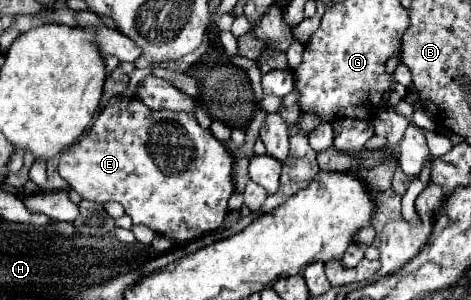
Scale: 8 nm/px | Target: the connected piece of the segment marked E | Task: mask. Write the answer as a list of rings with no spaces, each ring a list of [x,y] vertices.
[[[111,97],[107,107],[101,111],[99,119],[93,123],[93,127],[85,133],[85,137],[81,141],[77,141],[77,145],[69,147],[61,159],[59,159],[59,175],[83,197],[95,203],[107,203],[107,201],[117,201],[125,207],[125,213],[133,219],[135,225],[145,225],[151,227],[153,231],[173,237],[179,243],[187,243],[193,241],[205,233],[217,231],[225,219],[227,213],[227,199],[233,193],[233,179],[231,179],[231,171],[233,171],[233,159],[227,153],[227,149],[223,147],[221,141],[217,141],[211,133],[203,131],[197,123],[197,119],[191,113],[173,113],[173,111],[151,111],[143,101],[139,101],[137,97]]]

